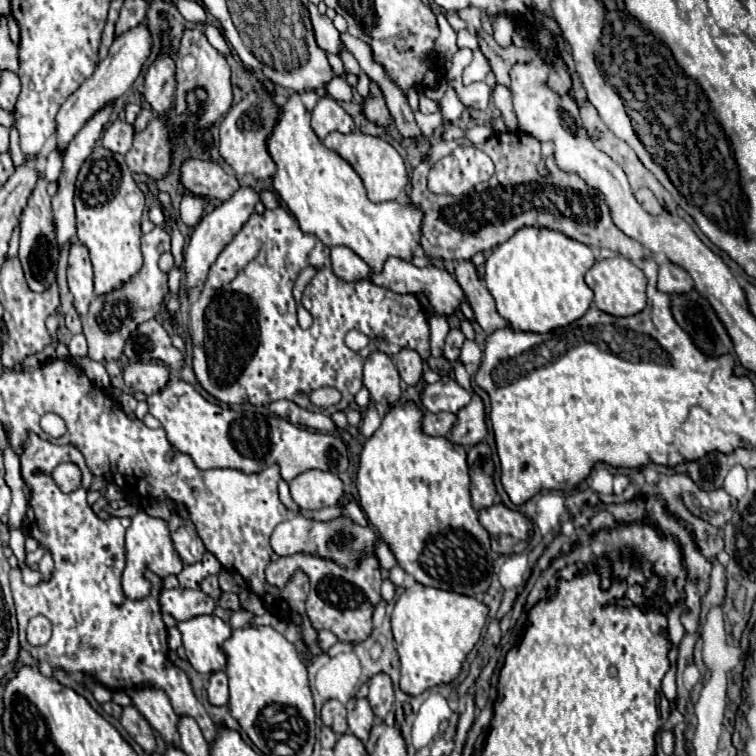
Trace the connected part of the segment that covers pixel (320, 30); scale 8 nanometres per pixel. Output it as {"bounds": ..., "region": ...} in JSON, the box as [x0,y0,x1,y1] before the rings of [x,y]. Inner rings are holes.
{"bounds":[308,3,344,53],"region":[[[308,3],[308,11],[318,47],[324,49],[326,53],[338,53],[340,49],[344,49],[344,45],[340,43],[340,33],[334,29],[332,21],[326,15],[322,15],[314,3]]]}

